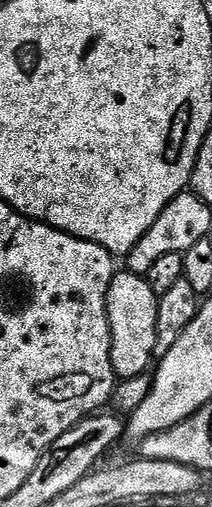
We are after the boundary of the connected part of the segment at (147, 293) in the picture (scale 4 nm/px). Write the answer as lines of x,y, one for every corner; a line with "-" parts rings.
127,270
117,271
108,295
108,321
112,331
112,365
121,381
135,380
153,367
158,342
159,309
160,298
145,277

